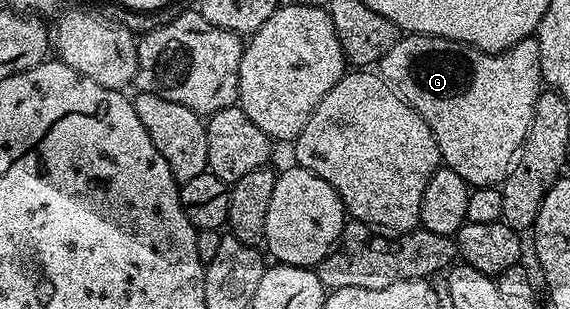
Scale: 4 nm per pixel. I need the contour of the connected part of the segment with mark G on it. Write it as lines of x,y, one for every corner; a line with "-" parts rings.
405,34
398,37
395,48
391,48
391,52
387,52
387,56
381,58
379,73
381,79
408,106
415,108
415,112
419,112
419,116
423,116
423,120
431,128
431,132
435,136
435,144
439,144
439,152
444,165
449,166
455,172
459,172
459,176
463,176
463,180
473,188
478,186
500,187
504,183
506,176
513,171
513,163
516,162
517,155
521,153
521,145
525,143
525,137
535,112
537,98
543,93
543,79
541,76
541,65
539,64
539,44
536,37
524,38
511,48
500,50
497,54
488,54
485,50
476,50
474,46
465,46
462,42
453,42
449,38
436,38
430,34

